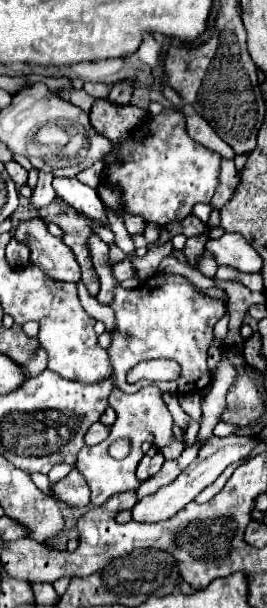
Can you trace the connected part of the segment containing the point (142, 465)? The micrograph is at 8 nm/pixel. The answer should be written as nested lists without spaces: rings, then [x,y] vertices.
[[[151,448],[151,450],[143,456],[143,460],[139,462],[137,478],[139,478],[141,482],[143,482],[143,480],[147,480],[147,478],[151,478],[153,474],[157,474],[157,472],[159,472],[159,468],[163,466],[163,462],[165,462],[163,454],[161,454],[157,448]]]

